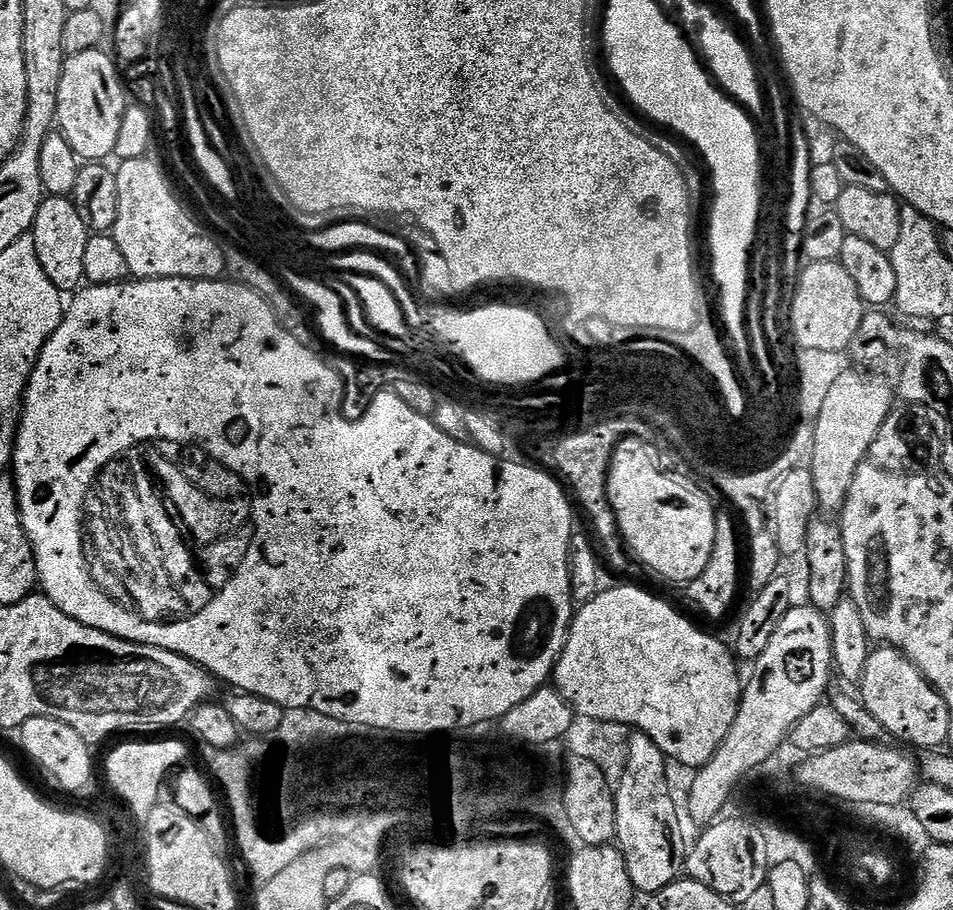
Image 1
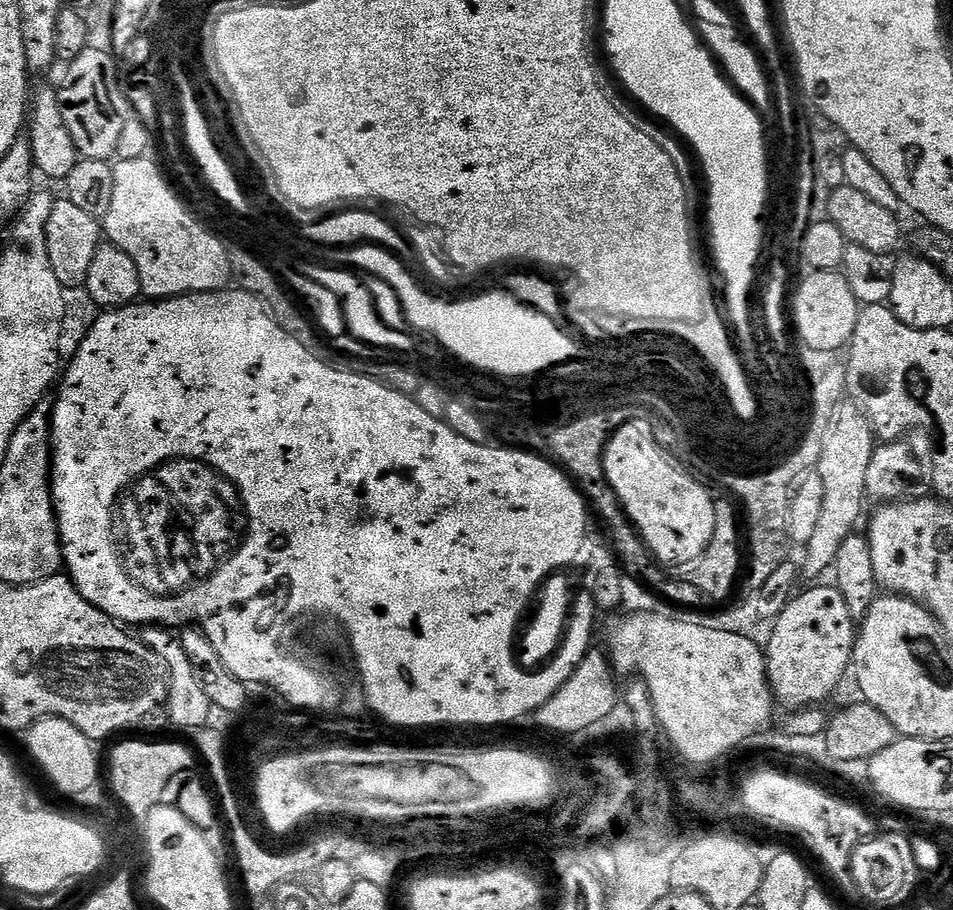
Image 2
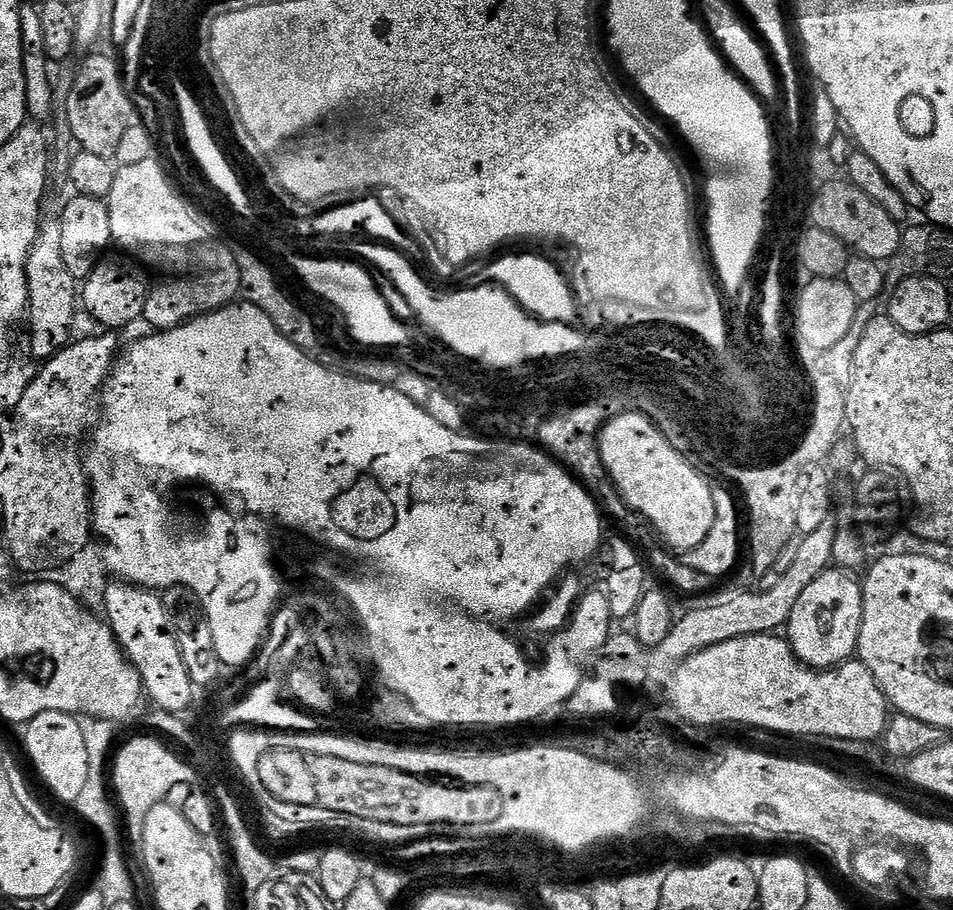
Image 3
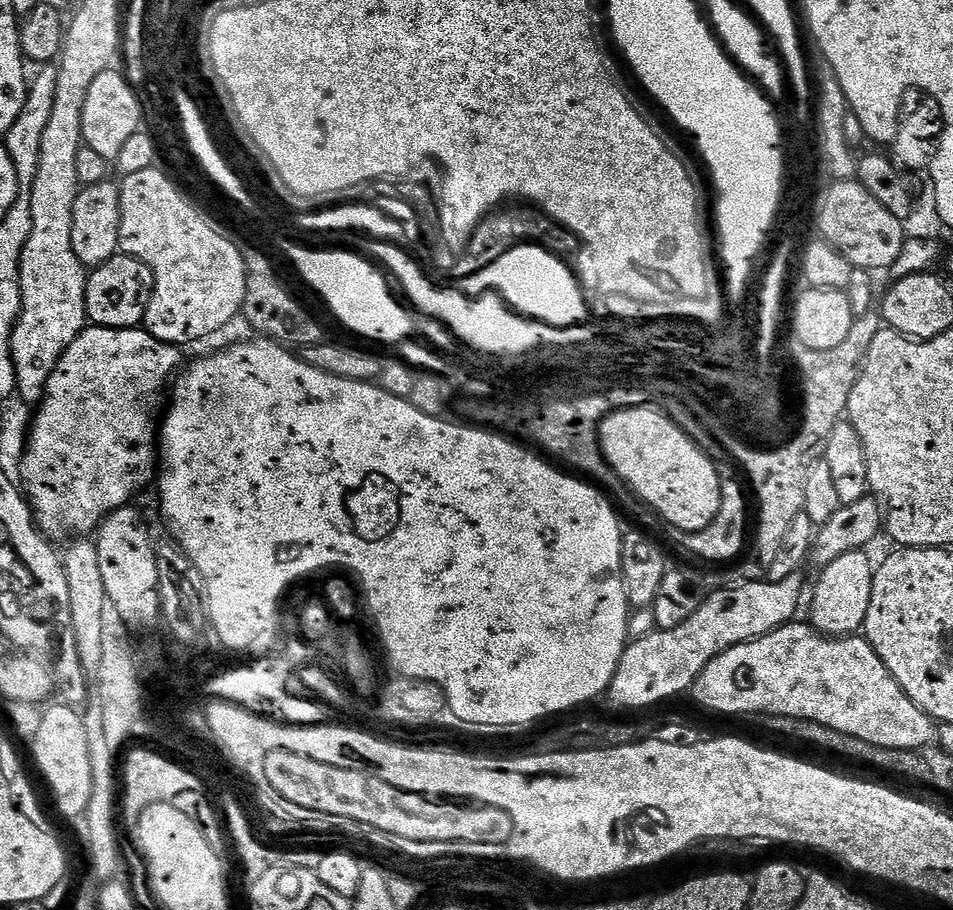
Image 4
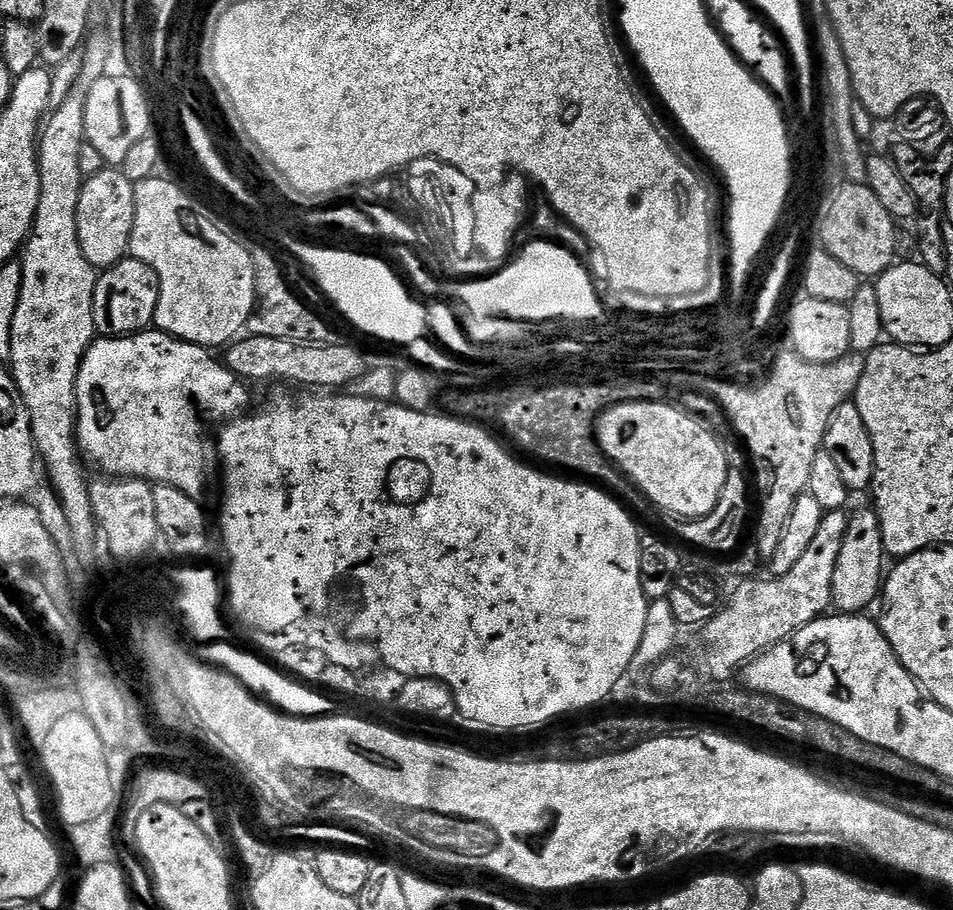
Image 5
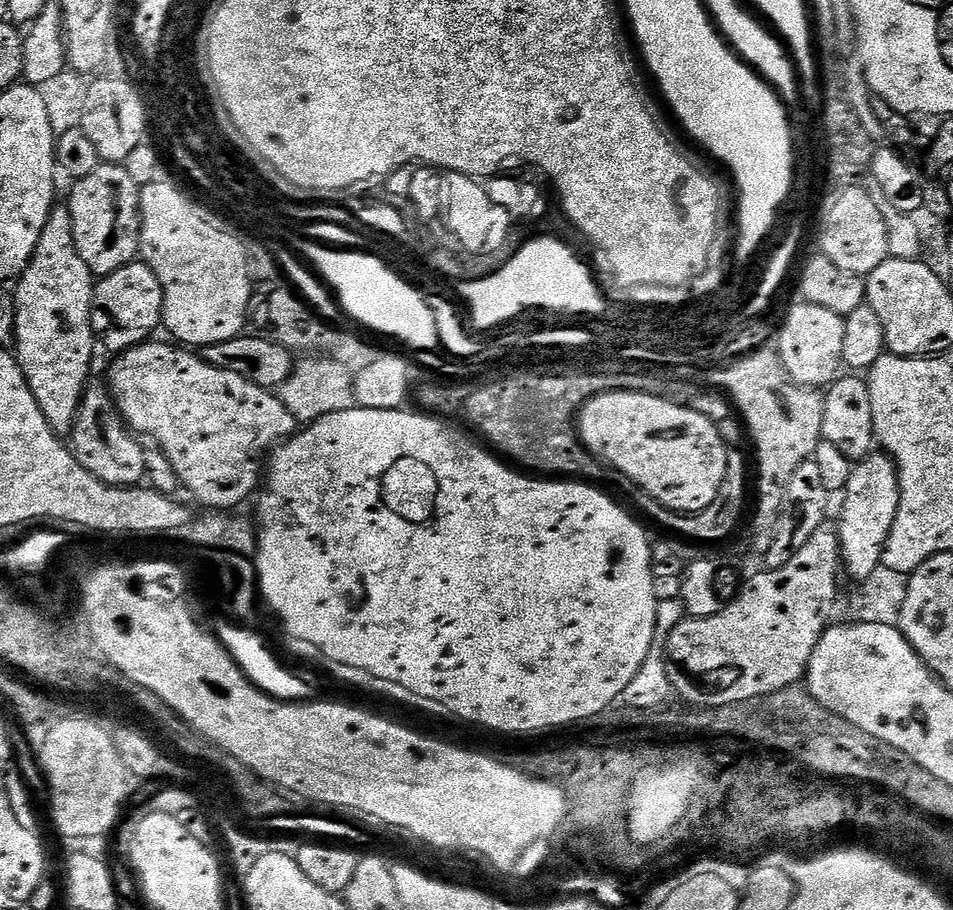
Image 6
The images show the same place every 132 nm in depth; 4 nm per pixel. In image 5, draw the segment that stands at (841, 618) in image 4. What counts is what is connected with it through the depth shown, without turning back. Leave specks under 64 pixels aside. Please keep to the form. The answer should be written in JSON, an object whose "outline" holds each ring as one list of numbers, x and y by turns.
{"outline":[[875,511,856,512,849,515,842,538,842,550,838,554,838,566,834,566,832,579,832,603,840,614,860,614,872,603,877,603,882,592,882,581,886,575,886,553,882,542,880,519]]}

